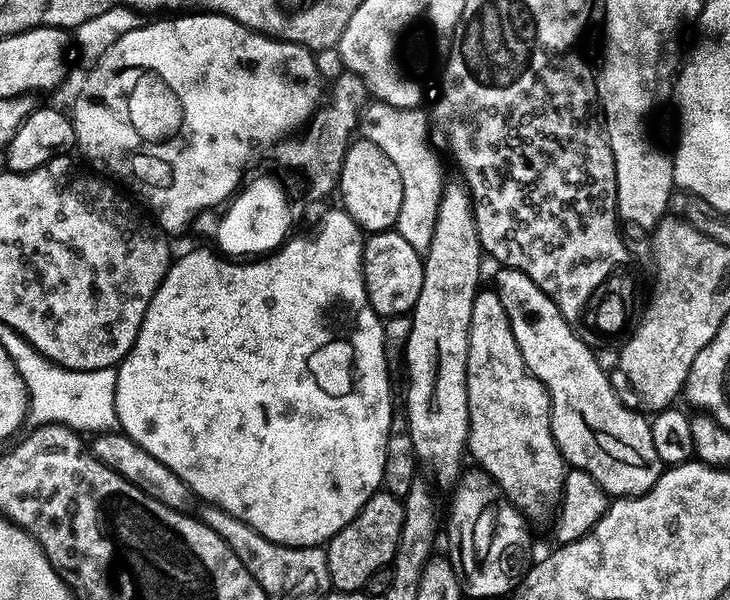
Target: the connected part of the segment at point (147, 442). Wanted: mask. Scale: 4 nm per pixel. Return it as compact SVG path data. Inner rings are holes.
M343 210L328 212L320 220L313 236L296 236L263 258L233 262L211 248L196 246L185 257L173 259L164 281L158 286L134 346L116 368L116 413L119 431L142 446L146 454L154 454L162 466L174 470L193 497L213 504L246 522L262 538L291 548L314 548L327 545L342 526L346 526L366 506L375 492L381 491L386 466L386 446L393 431L392 384L388 381L388 356L384 353L384 320L368 300L364 285L365 233Z

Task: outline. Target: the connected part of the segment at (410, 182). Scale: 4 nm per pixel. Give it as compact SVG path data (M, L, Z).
M376 100L366 104L358 127L359 135L374 142L374 146L378 146L382 154L394 162L394 166L398 166L398 174L402 174L402 210L398 210L395 231L414 250L430 246L434 222L438 216L440 191L446 182L446 176L440 173L440 160L435 150L427 144L430 116L424 111L423 107L399 108Z

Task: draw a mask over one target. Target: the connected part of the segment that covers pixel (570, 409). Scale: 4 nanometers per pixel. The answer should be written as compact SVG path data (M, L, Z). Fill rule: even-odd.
M497 267L494 291L502 302L506 314L510 318L510 326L514 330L514 342L518 342L518 350L522 350L522 358L528 371L534 378L544 384L550 401L550 421L552 423L552 438L565 461L573 469L590 474L594 482L603 492L612 498L627 498L641 496L649 492L658 482L662 465L658 458L658 450L652 448L652 426L647 419L643 420L632 408L624 408L618 393L612 389L609 373L602 370L601 361L585 344L575 330L560 317L561 305L549 298L536 283L522 270Z

